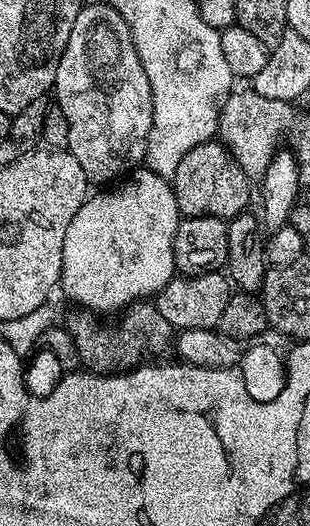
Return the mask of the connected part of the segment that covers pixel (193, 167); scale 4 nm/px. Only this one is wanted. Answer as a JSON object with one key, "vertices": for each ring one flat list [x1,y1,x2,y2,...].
{"vertices":[[221,142,196,145,196,149,188,149,188,153,184,153,172,180,179,216,235,219,249,208,246,206,250,203,250,183,251,176,230,158,229,151]]}

